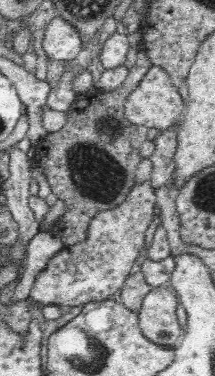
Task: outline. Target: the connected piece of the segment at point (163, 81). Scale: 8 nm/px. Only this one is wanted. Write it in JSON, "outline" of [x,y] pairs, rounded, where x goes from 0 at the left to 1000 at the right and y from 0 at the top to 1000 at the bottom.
{"outline":[[[707,170],[633,237],[591,258],[577,293],[586,314],[633,338],[726,340],[749,351],[809,332],[833,332],[860,282],[828,234],[795,218],[786,197],[753,178]]]}

